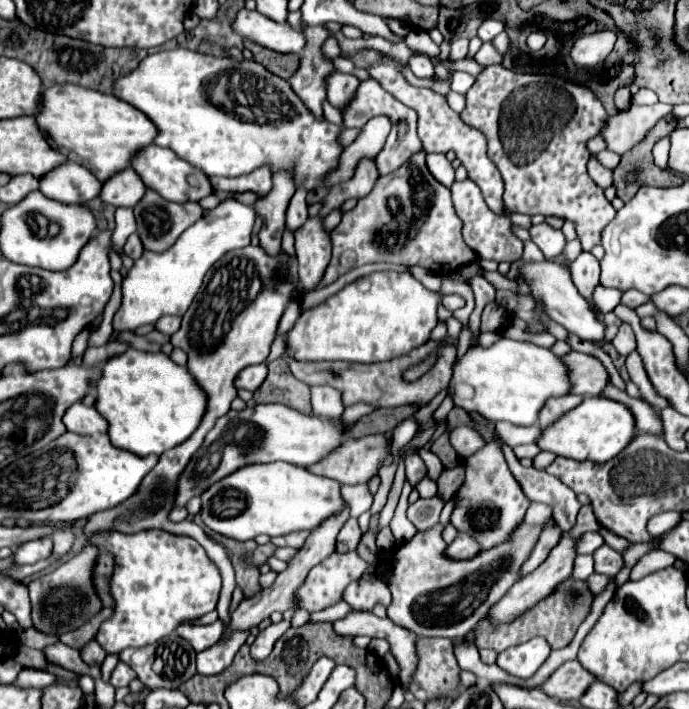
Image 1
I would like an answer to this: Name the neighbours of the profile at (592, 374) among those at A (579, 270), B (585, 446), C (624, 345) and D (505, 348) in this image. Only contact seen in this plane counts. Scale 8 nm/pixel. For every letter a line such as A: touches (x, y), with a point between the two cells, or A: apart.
A: apart
B: touches (592, 396)
C: apart
D: touches (567, 373)

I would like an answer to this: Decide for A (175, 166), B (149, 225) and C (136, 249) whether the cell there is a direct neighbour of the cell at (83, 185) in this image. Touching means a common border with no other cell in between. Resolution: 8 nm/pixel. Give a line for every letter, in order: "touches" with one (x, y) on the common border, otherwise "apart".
A: apart
B: apart
C: apart

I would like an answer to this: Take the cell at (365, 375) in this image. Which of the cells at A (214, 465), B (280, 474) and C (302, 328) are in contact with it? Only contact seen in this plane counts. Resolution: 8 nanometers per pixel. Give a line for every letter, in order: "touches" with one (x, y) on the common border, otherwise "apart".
A: touches (358, 402)
B: apart
C: touches (356, 362)

